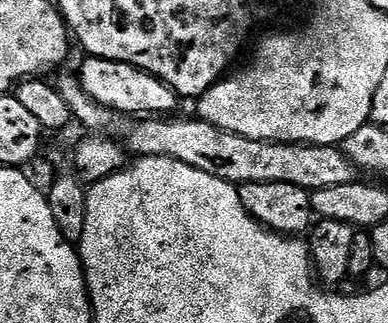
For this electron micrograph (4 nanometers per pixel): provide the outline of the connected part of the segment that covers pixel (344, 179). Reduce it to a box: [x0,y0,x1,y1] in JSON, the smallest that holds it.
[57,76,357,191]

